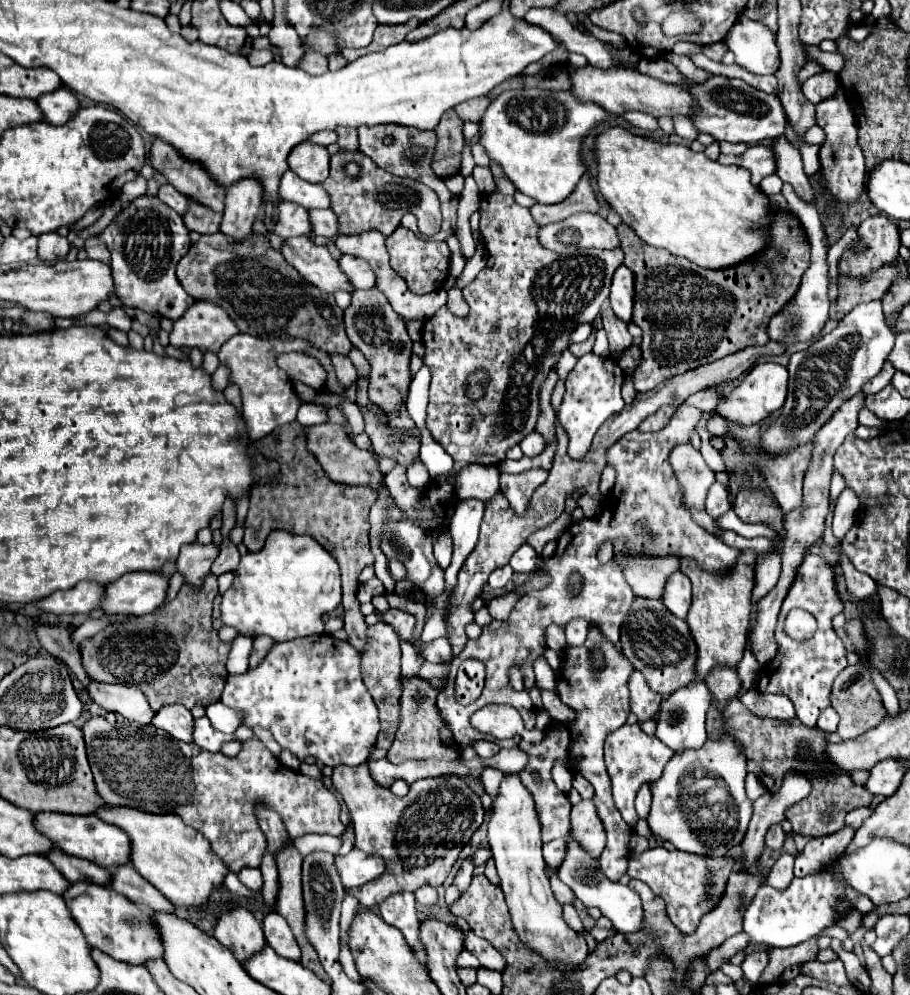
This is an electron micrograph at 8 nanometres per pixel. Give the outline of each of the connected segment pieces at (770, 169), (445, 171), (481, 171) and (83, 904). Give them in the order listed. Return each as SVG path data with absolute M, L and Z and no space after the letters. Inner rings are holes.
M756 144L756 146L750 146L742 156L724 156L720 154L718 158L720 164L736 164L736 166L742 166L742 168L748 168L752 172L752 182L754 186L760 184L762 178L770 176L770 174L776 174L776 160L774 160L774 154L768 146L762 146L762 144Z
M448 110L442 114L440 124L436 126L438 144L432 160L432 170L440 178L448 178L460 172L460 154L466 144L462 136L462 124L462 118L458 118L454 110Z
M476 166L474 172L472 172L472 176L474 176L474 180L476 180L476 184L478 184L478 188L480 188L482 194L488 194L488 192L494 190L494 178L492 178L490 170L486 170L482 166Z
M78 882L70 886L70 890L64 894L64 900L92 948L102 950L114 960L122 960L126 964L138 964L138 966L154 958L164 958L160 930L152 920L150 912L142 910L138 904L130 902L122 894L114 892L112 888L108 890L106 886Z

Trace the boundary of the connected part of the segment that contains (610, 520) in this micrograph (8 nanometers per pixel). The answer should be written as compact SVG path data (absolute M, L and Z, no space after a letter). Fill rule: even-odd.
M682 404L674 412L674 416L670 418L670 422L666 424L664 430L660 430L660 432L634 430L634 432L628 432L614 446L610 446L608 464L614 466L614 470L616 470L614 502L610 502L610 506L604 508L600 518L582 520L582 522L570 524L564 530L564 534L558 538L556 554L552 558L544 560L542 572L552 576L552 584L548 588L522 596L506 622L492 622L490 626L482 628L480 638L468 640L466 648L452 660L448 684L442 690L442 694L438 694L438 708L440 708L442 718L448 722L458 746L468 746L474 740L494 740L500 748L518 746L518 742L520 742L518 736L514 736L512 740L496 740L496 738L490 738L488 734L482 734L472 728L470 716L476 710L480 710L482 706L492 704L492 702L504 702L504 704L516 706L516 710L520 712L520 716L524 720L524 726L528 730L534 728L536 708L532 706L528 692L514 692L514 688L510 686L508 670L512 664L520 664L520 668L524 670L524 686L526 688L534 686L532 664L546 650L544 630L550 624L566 626L568 620L580 616L580 618L586 618L588 622L600 626L602 634L610 642L620 646L620 624L622 624L624 616L628 614L630 604L634 602L636 596L630 592L630 586L626 584L626 580L622 576L622 566L616 560L612 560L608 564L598 562L596 552L604 540L626 538L630 542L632 550L648 552L654 556L664 556L664 554L688 556L688 558L694 558L704 570L710 570L710 572L718 572L718 570L726 572L732 568L732 564L740 552L736 548L726 546L722 540L718 540L714 534L710 534L708 530L704 530L702 526L698 526L692 520L692 516L684 504L682 486L678 486L678 478L668 462L670 450L674 450L674 446L690 442L690 434L694 430L694 426L698 424L700 416L702 416L700 408L690 408L690 406ZM572 572L578 572L584 576L582 594L576 598L572 598L568 594L568 576ZM540 602L546 602L546 606L540 608L538 606ZM468 658L476 658L476 660L484 662L486 672L488 672L486 686L484 686L484 692L480 694L480 698L472 706L452 706L450 690L454 686L456 670L458 670L458 664Z

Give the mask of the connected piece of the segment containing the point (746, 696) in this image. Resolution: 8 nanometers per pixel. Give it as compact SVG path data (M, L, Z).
M748 690L740 696L740 702L758 718L778 718L790 720L794 718L794 706L790 698L778 694L762 694L758 690Z

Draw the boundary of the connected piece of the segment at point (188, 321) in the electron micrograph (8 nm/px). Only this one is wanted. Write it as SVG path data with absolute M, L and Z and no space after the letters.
M196 300L194 306L174 322L170 344L182 350L198 348L202 352L218 354L220 346L234 334L238 334L238 328L234 326L234 320L228 318L226 310L214 306L214 302Z

